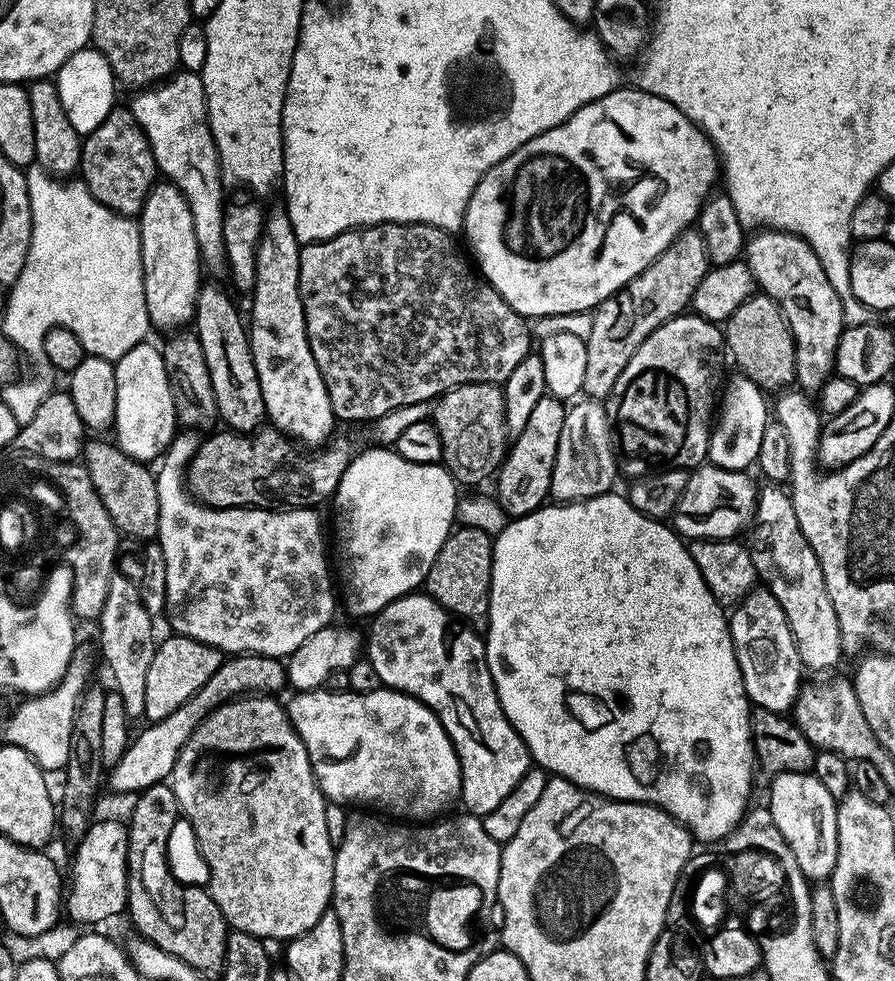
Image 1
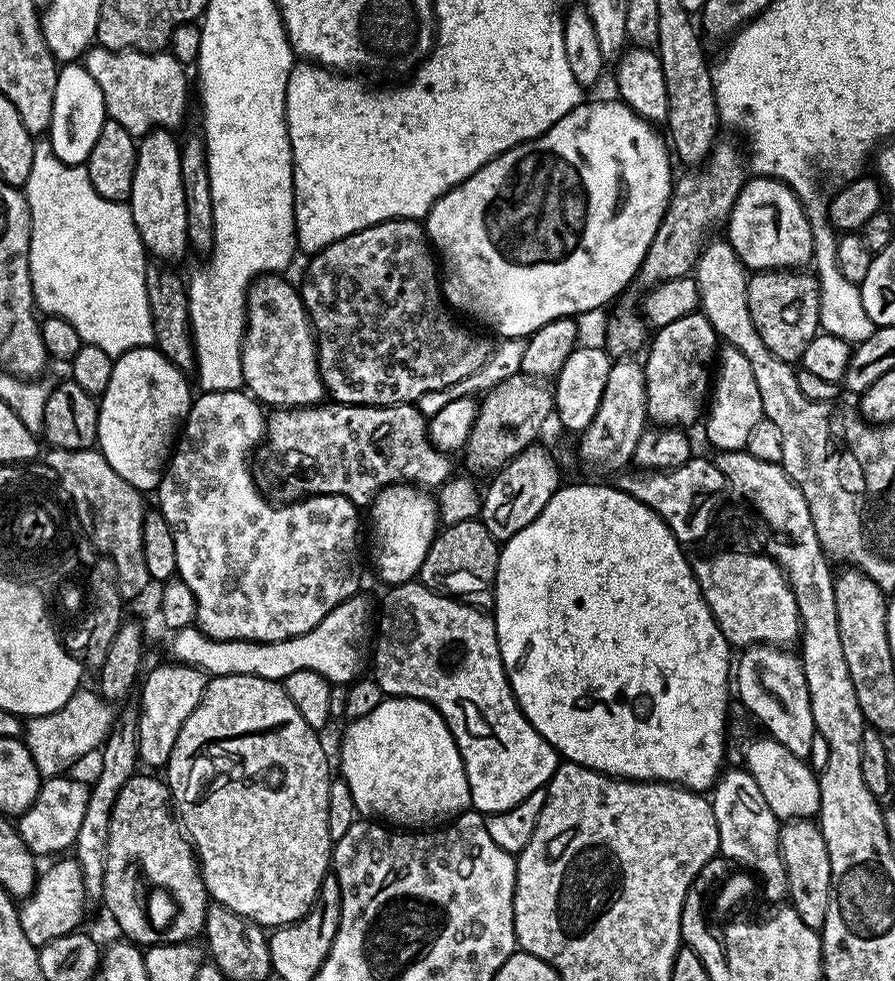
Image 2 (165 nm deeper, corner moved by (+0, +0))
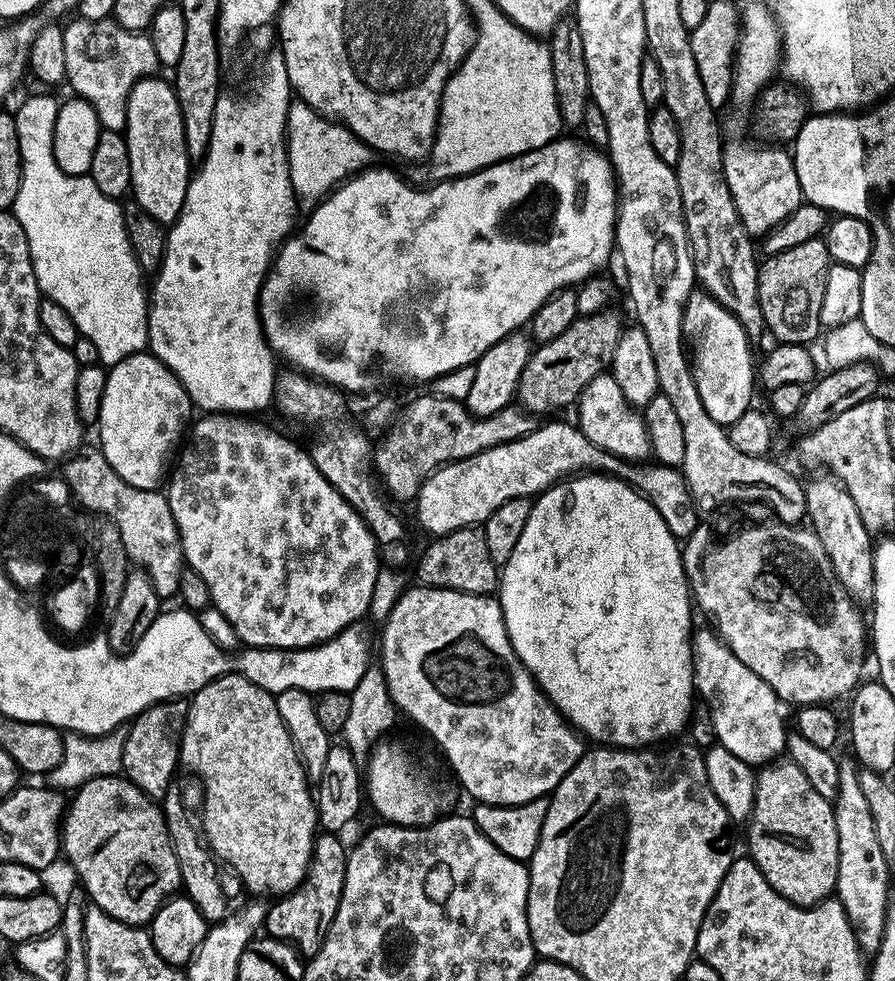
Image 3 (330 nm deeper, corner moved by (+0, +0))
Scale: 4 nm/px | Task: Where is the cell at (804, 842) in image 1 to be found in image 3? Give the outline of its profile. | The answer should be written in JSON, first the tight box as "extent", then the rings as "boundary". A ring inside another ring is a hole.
{"extent":[692,631,789,766],"boundary":[[[693,631],[692,634],[692,669],[696,692],[702,699],[703,707],[712,711],[712,725],[716,731],[719,747],[738,754],[742,762],[753,766],[771,764],[783,757],[789,733],[784,730],[784,716],[780,713],[782,701],[774,694],[746,662],[742,662],[726,646],[715,631]]]}

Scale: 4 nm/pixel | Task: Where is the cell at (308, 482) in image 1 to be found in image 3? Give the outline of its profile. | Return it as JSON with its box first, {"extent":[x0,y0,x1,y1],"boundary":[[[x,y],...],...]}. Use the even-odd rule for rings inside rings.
{"extent":[372,394,537,502],"boundary":[[[426,394],[410,401],[401,412],[399,409],[390,427],[383,433],[385,436],[380,441],[375,441],[372,466],[383,491],[393,501],[412,502],[420,493],[425,478],[432,472],[437,472],[439,468],[453,464],[456,460],[476,456],[482,450],[514,442],[537,426],[537,417],[519,406],[509,406],[489,416],[475,416],[459,400]]]}

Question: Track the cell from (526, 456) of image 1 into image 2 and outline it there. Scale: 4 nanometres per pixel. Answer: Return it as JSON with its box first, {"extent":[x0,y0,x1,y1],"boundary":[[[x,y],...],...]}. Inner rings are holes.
{"extent":[478,442,562,542],"boundary":[[[537,442],[528,445],[526,450],[522,450],[489,479],[493,480],[489,482],[488,489],[483,489],[478,518],[498,542],[514,538],[514,534],[518,534],[518,530],[526,530],[526,526],[530,526],[530,522],[534,522],[534,518],[538,518],[538,514],[542,514],[546,502],[550,502],[553,494],[562,487],[560,468],[556,465],[555,458],[543,448],[542,444]]]}

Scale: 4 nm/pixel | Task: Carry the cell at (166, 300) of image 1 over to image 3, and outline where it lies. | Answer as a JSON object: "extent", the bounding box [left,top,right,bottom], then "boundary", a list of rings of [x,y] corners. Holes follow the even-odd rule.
{"extent":[123,75,190,226],"boundary":[[[159,75],[148,76],[144,80],[138,81],[130,90],[123,134],[130,150],[130,178],[132,179],[130,192],[135,203],[140,204],[142,210],[146,210],[146,214],[153,216],[160,224],[171,226],[178,218],[178,214],[182,210],[182,202],[186,198],[190,179],[190,161],[186,154],[186,138],[182,130],[182,110],[178,110],[176,92],[167,79],[160,79]]]}

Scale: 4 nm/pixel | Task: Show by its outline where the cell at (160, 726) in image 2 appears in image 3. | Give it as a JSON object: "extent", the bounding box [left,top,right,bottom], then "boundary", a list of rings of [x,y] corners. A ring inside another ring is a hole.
{"extent":[120,698,188,798],"boundary":[[[184,698],[164,700],[127,725],[128,737],[120,766],[127,780],[147,796],[162,798],[173,787],[172,775],[180,764],[180,740],[184,737],[184,723],[188,721],[188,705]]]}

